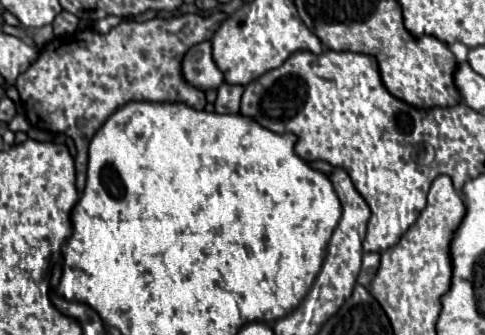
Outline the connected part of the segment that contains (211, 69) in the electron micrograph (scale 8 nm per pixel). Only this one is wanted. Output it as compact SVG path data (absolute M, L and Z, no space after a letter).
M209 40L193 46L185 54L183 68L185 68L185 78L189 80L189 84L197 84L197 88L201 88L201 90L219 88L225 80L221 70L217 68L217 64L213 60Z

